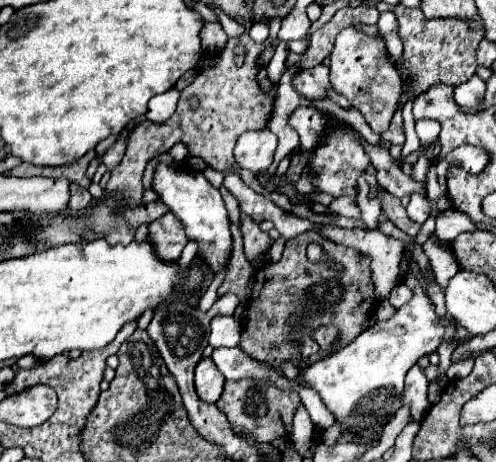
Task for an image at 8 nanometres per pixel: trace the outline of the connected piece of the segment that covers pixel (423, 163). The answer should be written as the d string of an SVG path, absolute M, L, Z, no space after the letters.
M422 146L422 154L420 154L417 162L413 166L412 178L426 185L426 175L431 166L431 160L424 154L426 146Z

